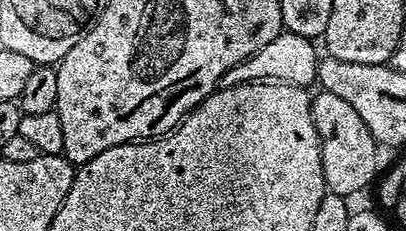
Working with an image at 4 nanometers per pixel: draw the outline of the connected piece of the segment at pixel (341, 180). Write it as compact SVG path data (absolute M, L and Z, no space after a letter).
M325 91L315 92L310 98L312 117L320 139L320 155L324 167L324 179L329 192L347 197L352 191L370 189L378 173L378 152L380 146L372 131L364 127L364 119L340 95Z

